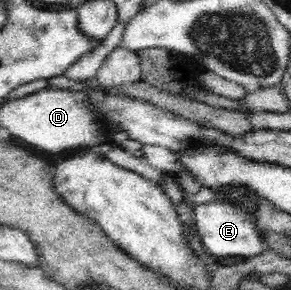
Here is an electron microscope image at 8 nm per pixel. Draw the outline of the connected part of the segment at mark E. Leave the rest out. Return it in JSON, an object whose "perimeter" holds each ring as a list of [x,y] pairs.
{"perimeter":[[[219,200],[198,204],[193,208],[193,223],[200,235],[204,250],[214,256],[243,256],[250,258],[262,254],[266,249],[265,235],[258,231],[256,221],[248,217],[248,211]]]}

